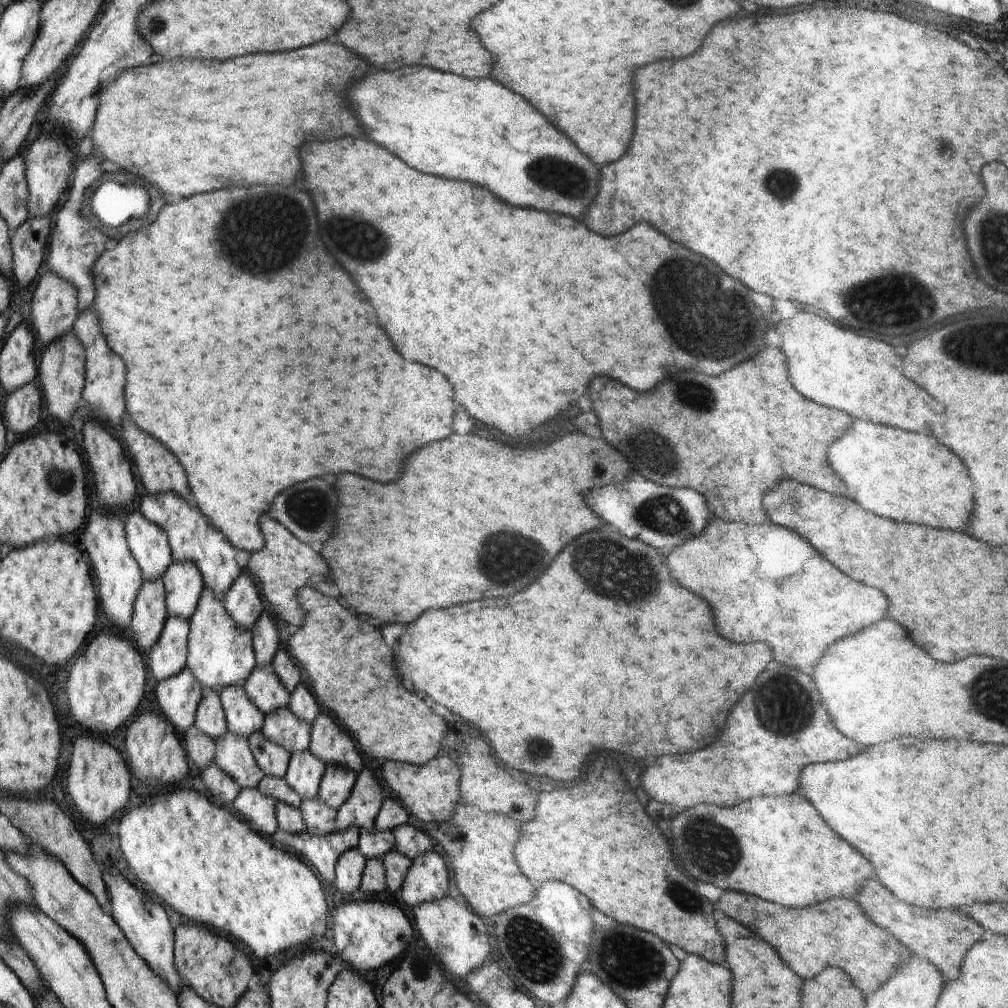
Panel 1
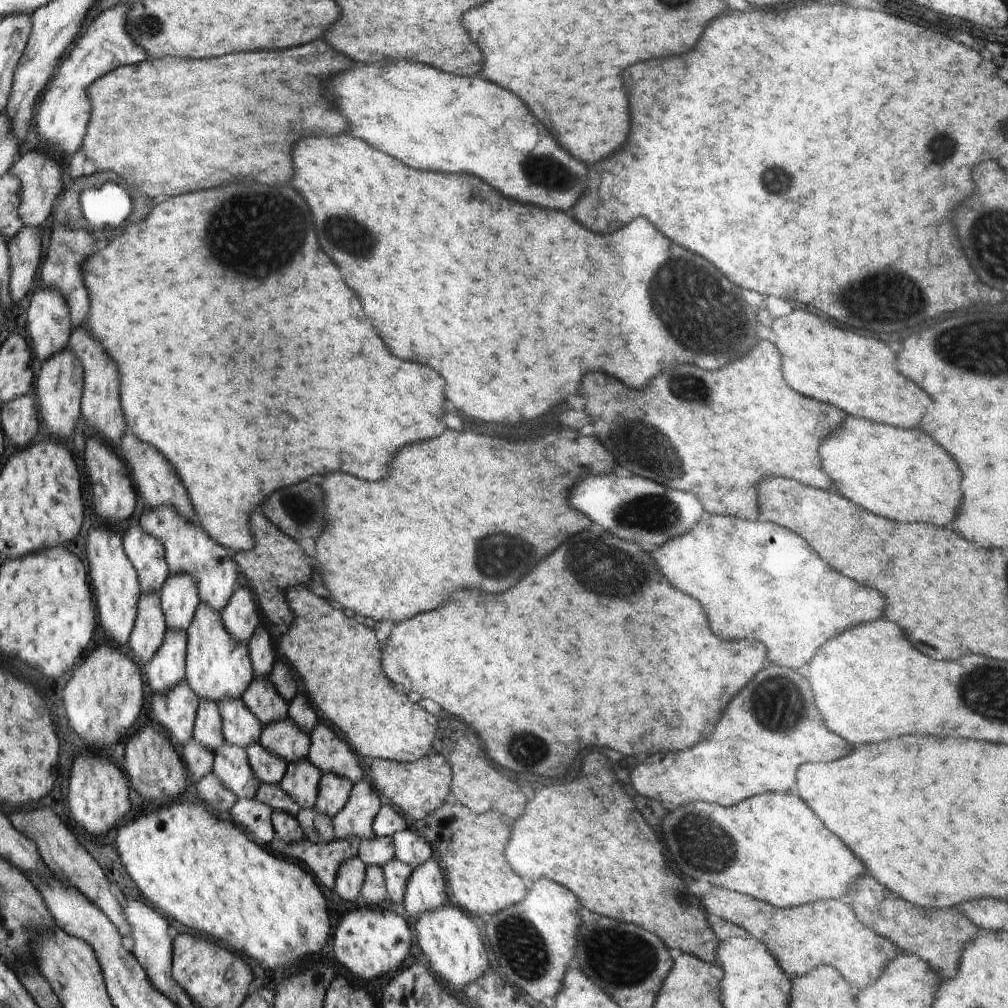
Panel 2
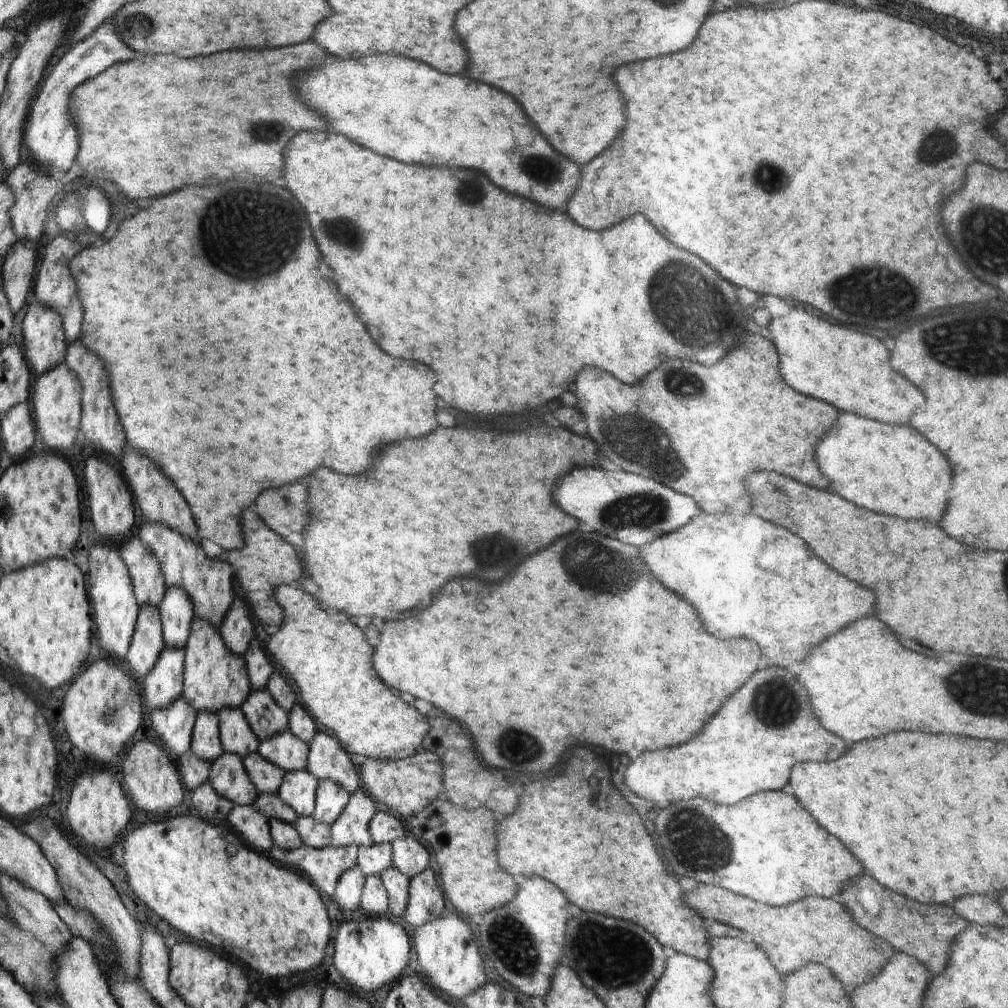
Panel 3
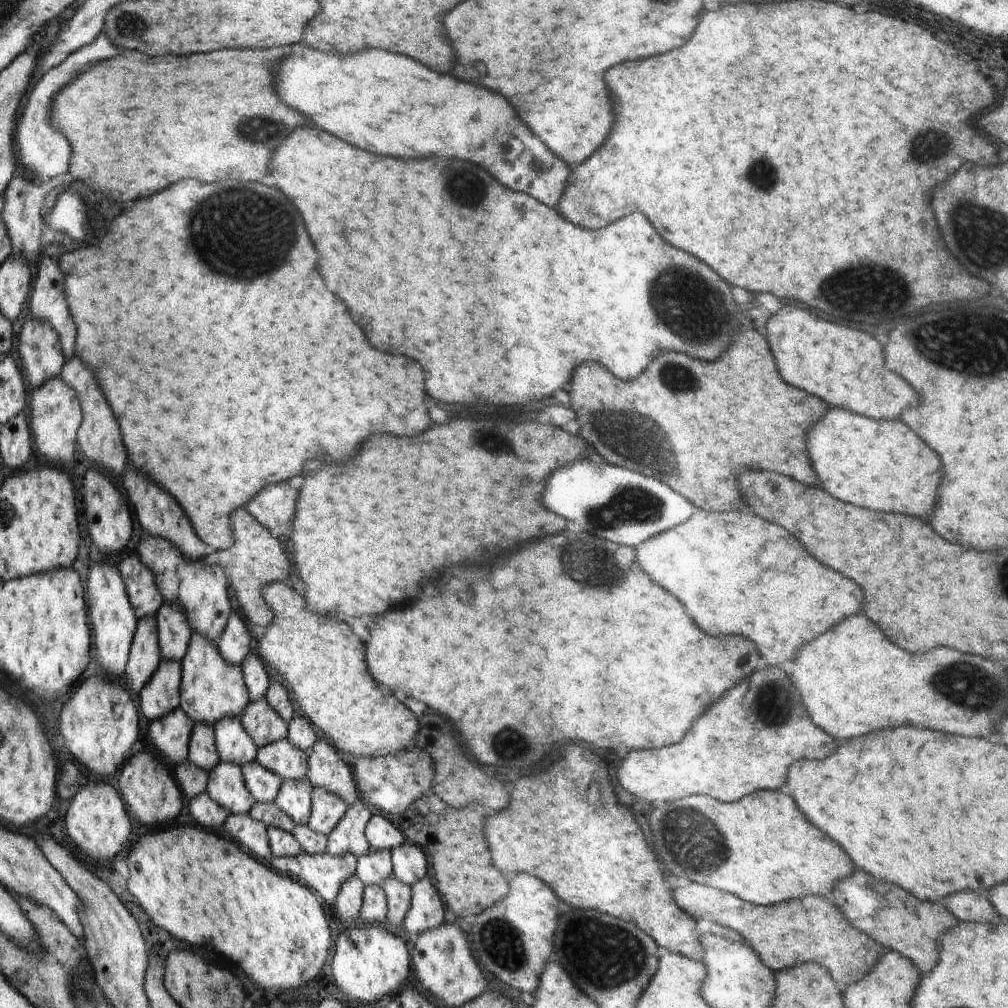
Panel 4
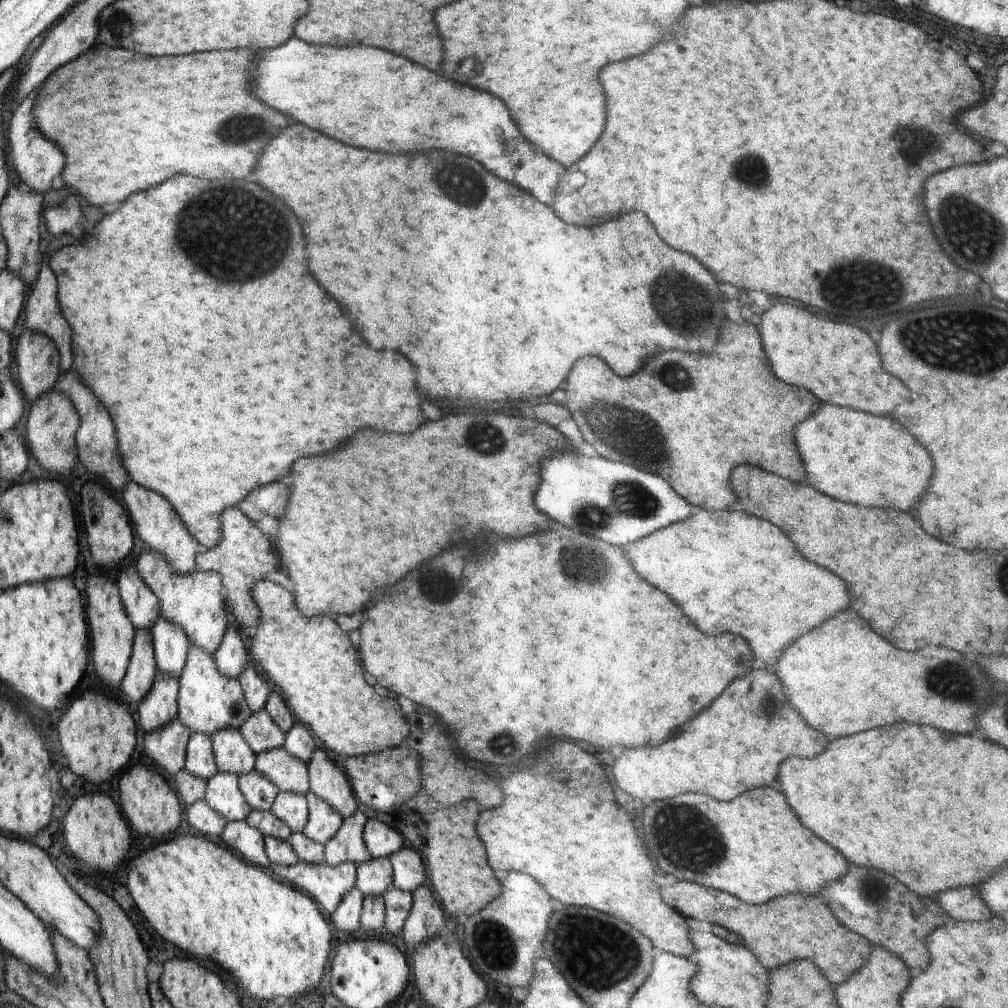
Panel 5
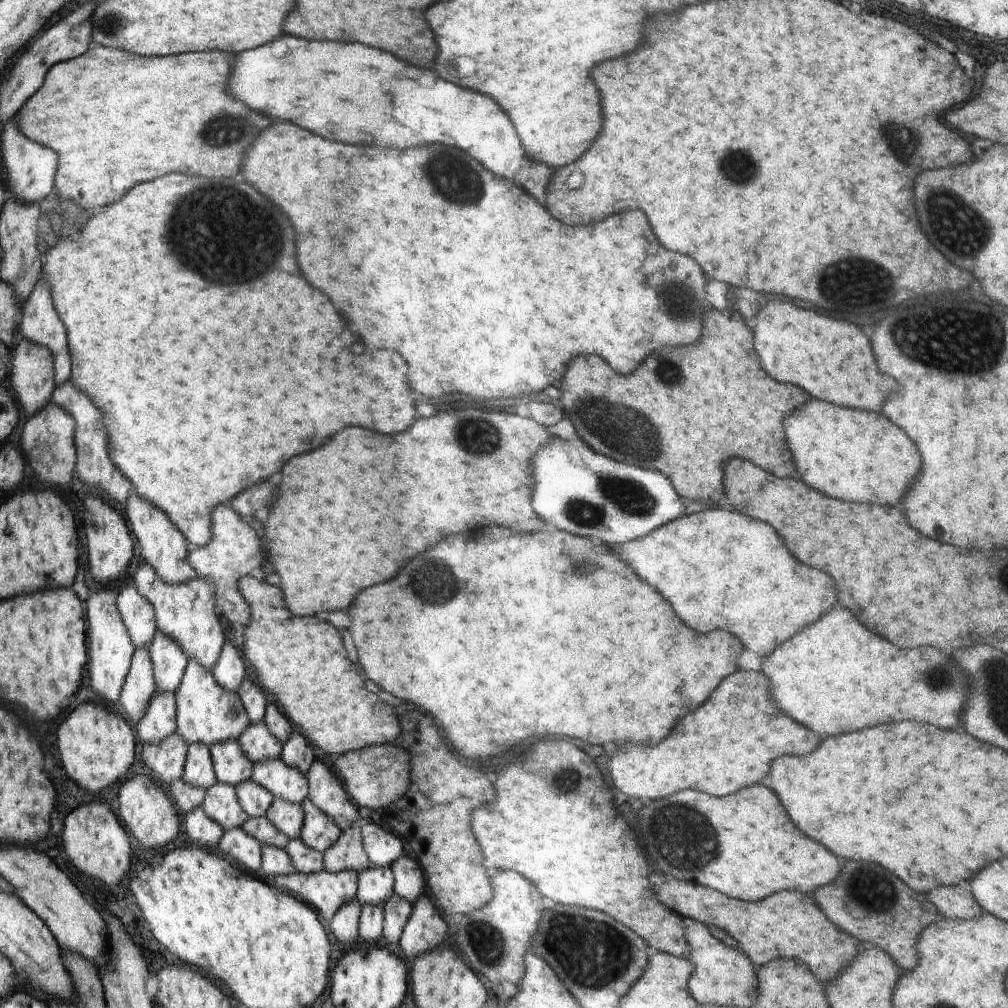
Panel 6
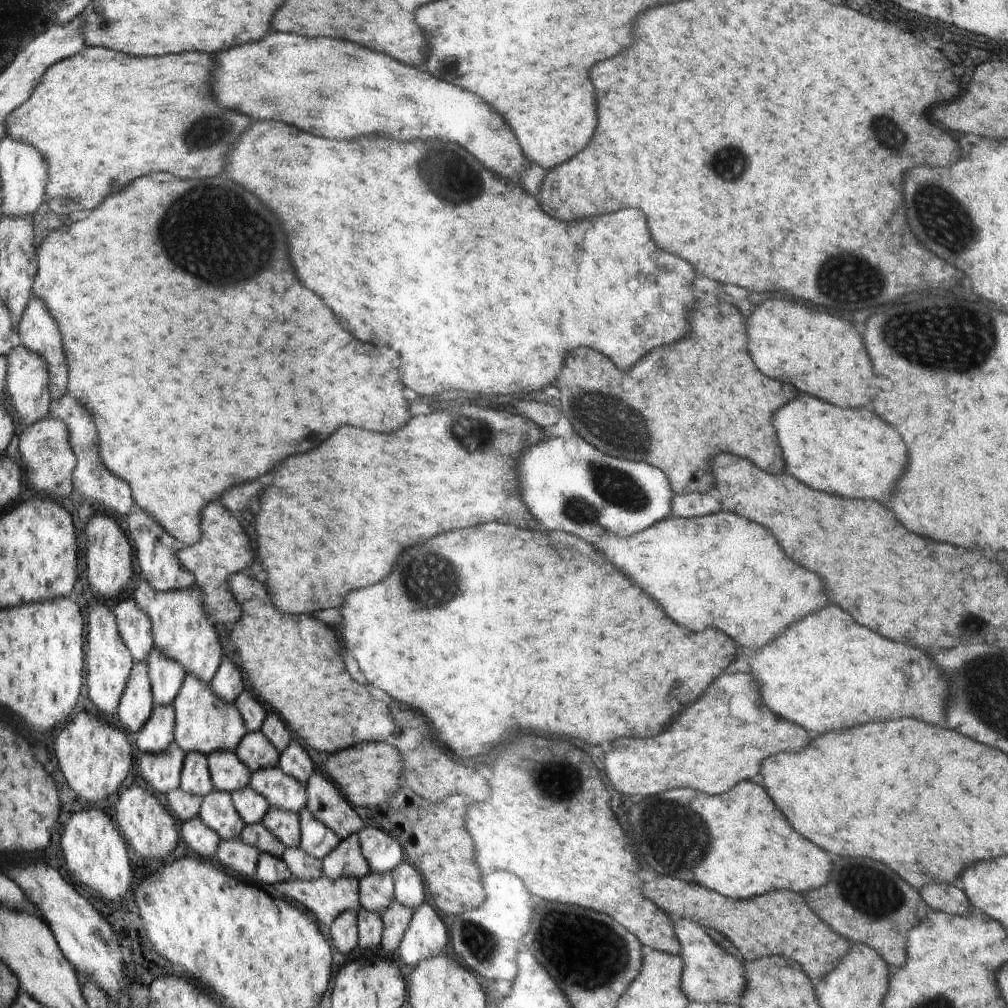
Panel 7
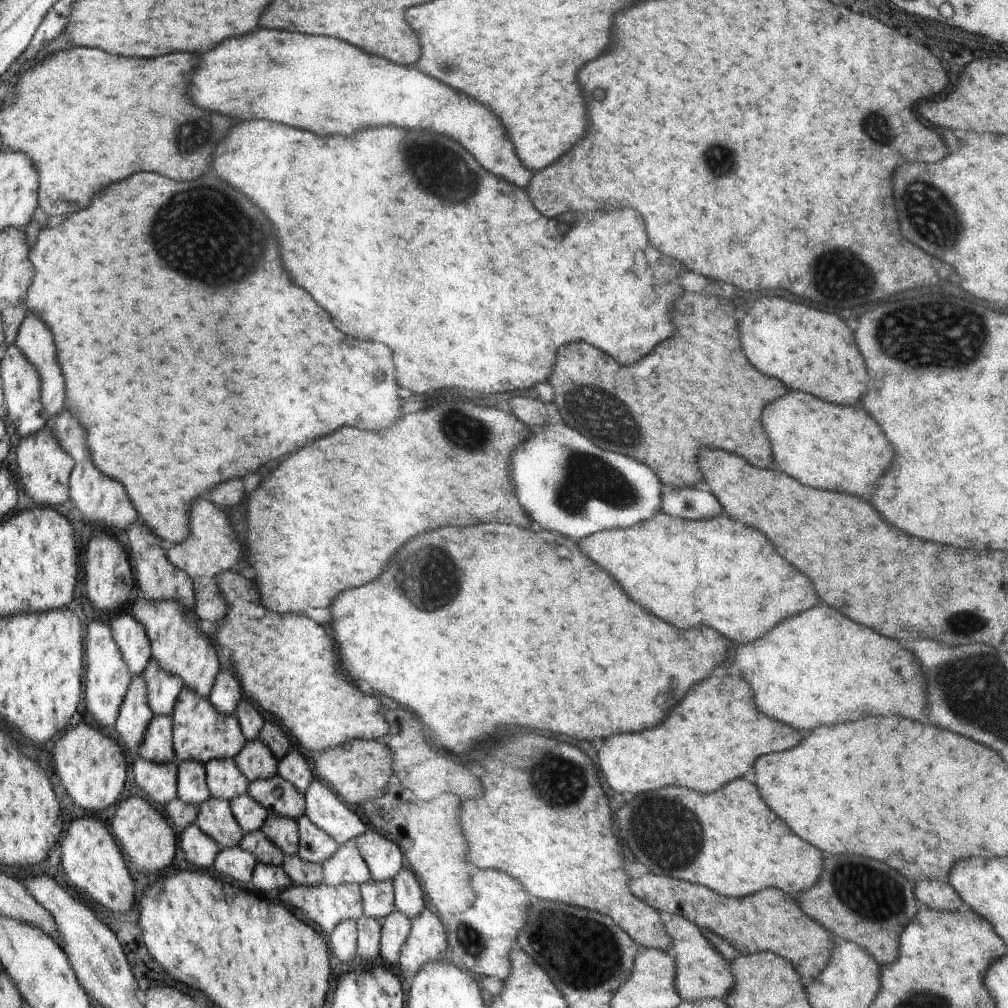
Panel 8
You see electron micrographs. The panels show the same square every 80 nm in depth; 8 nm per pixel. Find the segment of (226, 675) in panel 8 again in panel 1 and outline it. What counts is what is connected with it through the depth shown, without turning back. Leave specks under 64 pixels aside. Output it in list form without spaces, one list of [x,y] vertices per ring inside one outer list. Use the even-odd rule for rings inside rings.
[[[239,574],[226,597],[223,598],[226,612],[239,627],[250,629],[266,610],[266,604],[257,583],[249,574]]]

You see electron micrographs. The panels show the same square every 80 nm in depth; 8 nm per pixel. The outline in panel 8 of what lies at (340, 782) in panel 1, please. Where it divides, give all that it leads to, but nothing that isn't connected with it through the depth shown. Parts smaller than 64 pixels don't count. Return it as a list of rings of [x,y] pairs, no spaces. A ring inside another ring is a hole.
[[[306,815],[295,821],[299,830],[298,858],[322,866],[338,850],[339,844],[327,832],[312,824]]]

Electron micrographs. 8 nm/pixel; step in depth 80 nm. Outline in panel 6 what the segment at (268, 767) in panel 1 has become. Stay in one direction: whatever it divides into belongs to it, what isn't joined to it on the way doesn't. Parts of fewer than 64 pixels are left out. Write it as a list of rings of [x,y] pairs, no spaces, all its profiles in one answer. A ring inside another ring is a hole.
[[[251,778],[237,784],[235,789],[238,802],[249,817],[265,816],[275,799],[270,789]]]

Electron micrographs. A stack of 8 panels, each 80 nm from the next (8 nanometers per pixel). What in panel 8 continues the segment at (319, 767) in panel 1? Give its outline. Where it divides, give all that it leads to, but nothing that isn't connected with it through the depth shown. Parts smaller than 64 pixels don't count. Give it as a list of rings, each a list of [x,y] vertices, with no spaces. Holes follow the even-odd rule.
[[[267,815],[262,832],[280,848],[282,854],[296,855],[299,847],[299,830],[294,819],[280,815]]]

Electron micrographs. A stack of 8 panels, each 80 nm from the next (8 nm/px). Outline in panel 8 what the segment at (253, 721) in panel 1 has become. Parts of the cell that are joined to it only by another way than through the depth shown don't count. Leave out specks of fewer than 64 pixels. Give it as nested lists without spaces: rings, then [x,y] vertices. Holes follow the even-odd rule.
[[[214,759],[205,764],[206,782],[211,797],[230,800],[250,788],[247,776],[239,769],[235,759]]]

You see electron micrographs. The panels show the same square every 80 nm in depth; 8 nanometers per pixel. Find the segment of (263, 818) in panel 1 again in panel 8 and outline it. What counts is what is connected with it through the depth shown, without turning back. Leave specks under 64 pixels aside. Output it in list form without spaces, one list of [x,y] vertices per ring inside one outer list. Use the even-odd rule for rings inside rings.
[[[239,844],[223,848],[214,859],[213,866],[217,873],[230,876],[238,882],[248,882],[252,878],[257,858],[244,850]]]

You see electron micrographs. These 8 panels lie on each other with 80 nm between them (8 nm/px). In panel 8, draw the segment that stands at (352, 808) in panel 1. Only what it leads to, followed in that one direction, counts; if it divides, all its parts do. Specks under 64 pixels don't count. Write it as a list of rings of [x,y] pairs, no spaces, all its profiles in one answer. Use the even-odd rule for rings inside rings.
[[[357,839],[347,840],[322,865],[323,883],[335,887],[346,883],[356,883],[360,886],[371,878],[371,874],[362,858]]]

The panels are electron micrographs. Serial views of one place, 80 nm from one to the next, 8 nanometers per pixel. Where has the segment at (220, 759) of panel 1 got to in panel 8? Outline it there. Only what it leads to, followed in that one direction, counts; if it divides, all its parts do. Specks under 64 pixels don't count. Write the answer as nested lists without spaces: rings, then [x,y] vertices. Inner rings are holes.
[[[210,797],[199,804],[195,823],[202,832],[208,833],[221,848],[236,846],[244,835],[232,814],[228,799]]]

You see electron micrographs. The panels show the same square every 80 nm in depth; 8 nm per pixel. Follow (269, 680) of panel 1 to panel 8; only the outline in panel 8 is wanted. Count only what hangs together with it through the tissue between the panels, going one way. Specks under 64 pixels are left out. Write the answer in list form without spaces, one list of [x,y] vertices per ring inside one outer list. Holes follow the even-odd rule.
[[[259,736],[254,740],[247,740],[234,759],[249,782],[277,774],[277,760]]]

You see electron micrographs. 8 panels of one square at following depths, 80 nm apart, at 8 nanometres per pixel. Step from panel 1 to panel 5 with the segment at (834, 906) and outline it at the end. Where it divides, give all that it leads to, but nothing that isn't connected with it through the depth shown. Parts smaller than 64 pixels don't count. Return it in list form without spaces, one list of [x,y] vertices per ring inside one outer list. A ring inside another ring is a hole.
[[[676,882],[674,886],[662,888],[662,896],[673,909],[685,917],[706,920],[742,936],[746,948],[768,970],[792,960],[808,959],[821,970],[830,983],[838,986],[861,969],[874,948],[868,939],[853,933],[834,918],[828,906],[816,896],[786,894],[770,904],[752,906],[736,900],[732,894],[704,888],[692,882]]]

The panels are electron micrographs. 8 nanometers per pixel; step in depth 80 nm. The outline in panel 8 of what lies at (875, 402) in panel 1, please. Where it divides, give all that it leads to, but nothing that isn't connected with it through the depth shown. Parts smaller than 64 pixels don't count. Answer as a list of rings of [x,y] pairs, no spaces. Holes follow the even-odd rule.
[[[764,296],[754,304],[754,308],[746,312],[744,320],[738,324],[738,330],[740,330],[744,354],[752,362],[752,366],[762,374],[782,380],[790,388],[810,392],[820,400],[834,404],[856,404],[866,392],[874,388],[874,381],[868,377],[864,360],[854,344],[852,330],[846,326],[844,320],[840,320],[830,312],[822,312],[802,302],[792,302],[780,296],[772,296],[772,298]]]

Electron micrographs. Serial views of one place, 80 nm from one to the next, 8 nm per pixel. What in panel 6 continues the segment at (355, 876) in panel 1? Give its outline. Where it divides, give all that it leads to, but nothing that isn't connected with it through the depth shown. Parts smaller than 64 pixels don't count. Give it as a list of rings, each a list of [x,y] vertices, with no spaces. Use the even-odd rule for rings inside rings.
[[[356,896],[350,902],[343,904],[329,920],[329,929],[338,940],[349,944],[358,940],[361,906]]]

